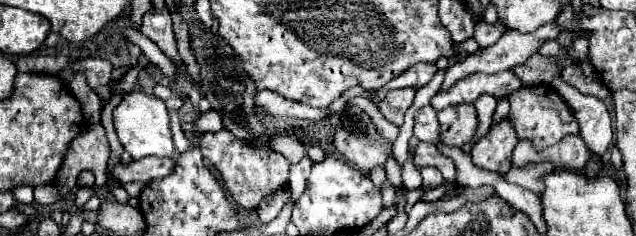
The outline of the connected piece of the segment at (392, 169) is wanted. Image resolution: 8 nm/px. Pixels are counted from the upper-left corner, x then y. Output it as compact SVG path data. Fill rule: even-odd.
M390 158L390 160L386 162L386 180L388 180L388 182L392 182L392 184L394 184L394 188L396 188L396 194L400 194L400 190L402 190L400 164L398 164L394 158Z

